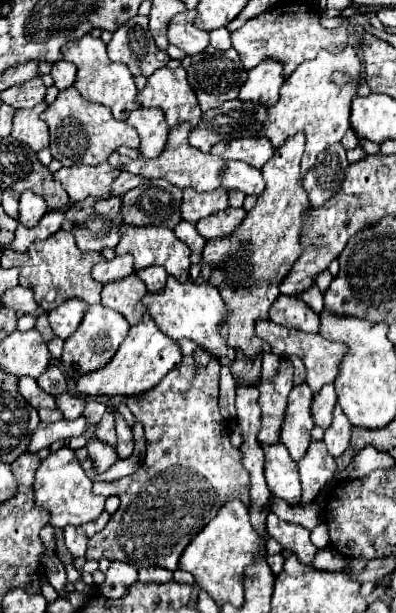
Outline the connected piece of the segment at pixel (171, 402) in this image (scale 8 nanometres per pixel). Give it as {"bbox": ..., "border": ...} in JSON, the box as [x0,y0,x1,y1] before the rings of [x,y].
{"bbox":[86,355,250,571],"border":[[[186,355],[182,359],[182,367],[170,371],[154,389],[150,389],[150,393],[144,393],[140,399],[122,399],[132,415],[144,425],[148,449],[142,467],[134,475],[112,483],[110,491],[120,497],[120,507],[110,517],[108,525],[90,539],[86,559],[100,561],[106,557],[110,561],[130,563],[136,569],[164,567],[176,571],[178,559],[186,545],[216,517],[218,509],[226,501],[240,499],[244,505],[250,505],[250,477],[242,467],[242,455],[230,443],[230,429],[226,427],[228,423],[218,411],[218,381],[218,359],[210,361],[206,369],[196,373],[192,355]]]}

